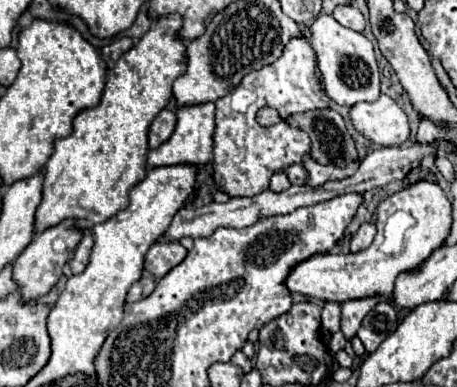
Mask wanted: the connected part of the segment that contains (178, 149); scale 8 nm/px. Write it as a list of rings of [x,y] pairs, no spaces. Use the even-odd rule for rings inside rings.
[[[198,104],[198,106],[184,106],[178,110],[178,124],[174,134],[158,148],[150,150],[146,156],[146,168],[158,166],[174,166],[174,164],[190,164],[198,168],[196,186],[200,186],[208,178],[208,164],[212,162],[212,134],[214,134],[214,104]]]

